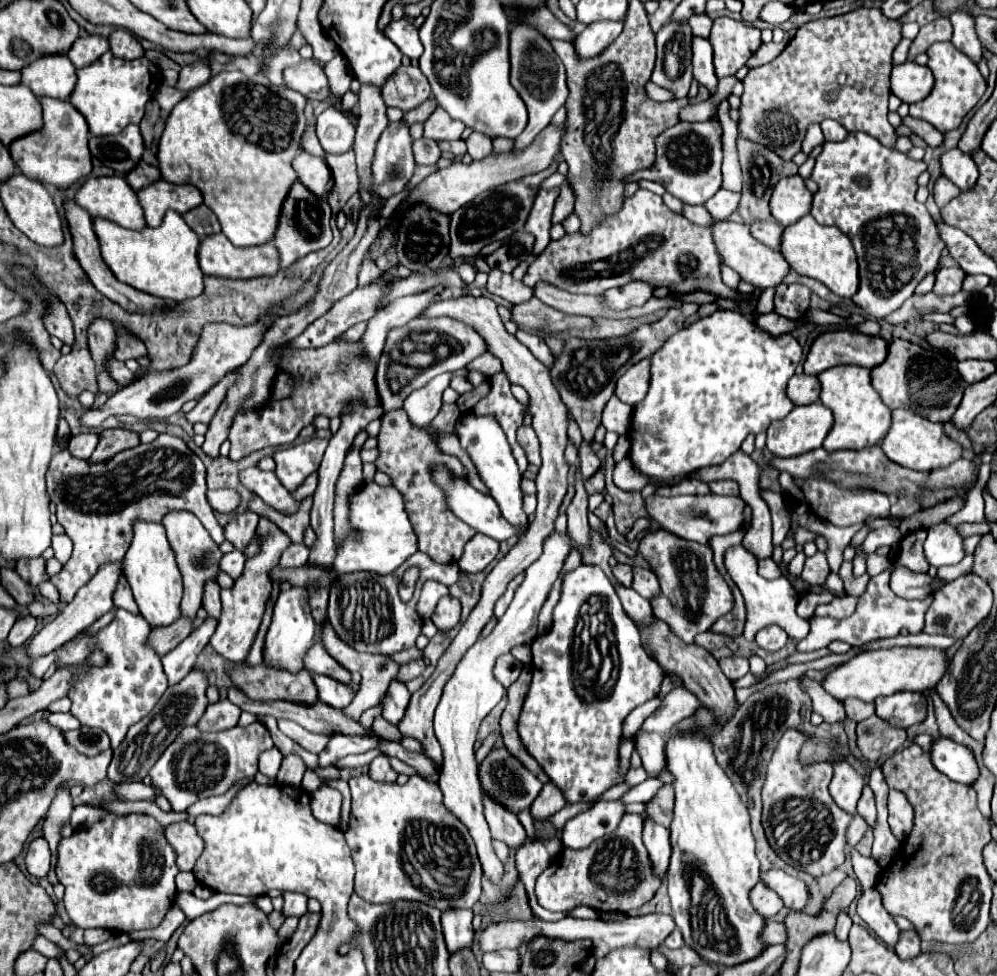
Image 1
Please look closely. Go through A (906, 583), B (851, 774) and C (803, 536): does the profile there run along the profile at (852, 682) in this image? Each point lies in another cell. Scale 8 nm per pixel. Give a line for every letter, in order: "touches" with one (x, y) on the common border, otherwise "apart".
A: apart
B: apart
C: apart

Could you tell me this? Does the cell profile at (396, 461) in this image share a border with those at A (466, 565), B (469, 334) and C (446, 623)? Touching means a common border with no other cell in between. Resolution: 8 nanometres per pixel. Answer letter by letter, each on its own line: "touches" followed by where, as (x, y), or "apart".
A: touches (464, 547)
B: touches (393, 410)
C: apart

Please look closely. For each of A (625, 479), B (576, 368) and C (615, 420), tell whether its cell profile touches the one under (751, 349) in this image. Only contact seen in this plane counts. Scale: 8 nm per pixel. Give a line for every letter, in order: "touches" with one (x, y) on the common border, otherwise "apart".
A: touches (637, 469)
B: touches (666, 341)
C: touches (630, 420)

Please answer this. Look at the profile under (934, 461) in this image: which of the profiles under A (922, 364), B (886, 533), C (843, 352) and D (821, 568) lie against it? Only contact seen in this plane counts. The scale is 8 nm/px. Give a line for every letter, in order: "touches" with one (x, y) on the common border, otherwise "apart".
A: touches (918, 414)
B: apart
C: apart
D: apart

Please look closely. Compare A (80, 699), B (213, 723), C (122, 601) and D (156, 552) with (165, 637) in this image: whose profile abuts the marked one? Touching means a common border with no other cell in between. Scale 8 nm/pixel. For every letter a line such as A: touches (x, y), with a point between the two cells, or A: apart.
A: touches (151, 645)
B: apart
C: apart
D: touches (167, 626)

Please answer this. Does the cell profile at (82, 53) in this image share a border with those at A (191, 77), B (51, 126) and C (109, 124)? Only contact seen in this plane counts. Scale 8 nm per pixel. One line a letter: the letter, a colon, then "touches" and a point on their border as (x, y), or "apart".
A: apart
B: apart
C: touches (94, 60)

